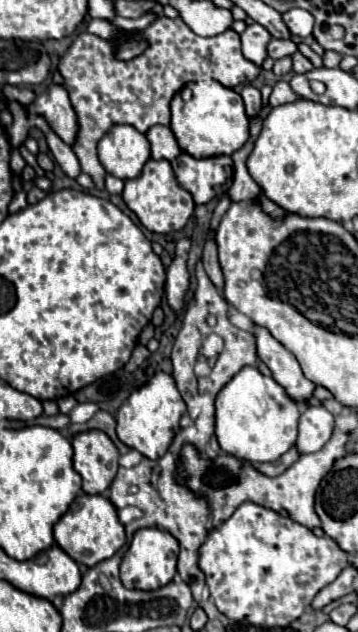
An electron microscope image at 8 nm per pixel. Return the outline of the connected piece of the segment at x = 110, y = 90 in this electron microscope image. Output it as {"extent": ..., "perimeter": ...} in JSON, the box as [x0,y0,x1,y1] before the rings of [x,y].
{"extent":[58,17,262,191],"perimeter":[[[158,17],[142,35],[148,39],[148,49],[130,61],[116,61],[112,57],[112,43],[90,33],[80,33],[58,65],[80,125],[72,149],[80,161],[82,173],[90,175],[100,191],[104,189],[106,171],[96,159],[96,145],[112,125],[126,123],[146,133],[152,125],[170,123],[170,101],[186,83],[214,79],[234,89],[236,85],[254,81],[262,71],[258,65],[244,59],[240,35],[232,29],[216,37],[200,37],[192,33],[180,17]]]}

